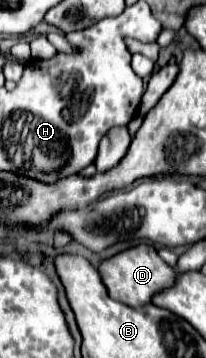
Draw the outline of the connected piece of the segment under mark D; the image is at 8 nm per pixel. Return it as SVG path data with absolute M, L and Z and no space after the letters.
M138 244L132 246L128 250L122 250L118 254L114 254L112 258L106 258L100 262L98 272L102 276L102 282L106 282L108 294L110 298L128 304L128 306L144 306L152 300L152 296L168 286L174 284L176 280L176 272L174 268L170 268L154 250L152 244Z

